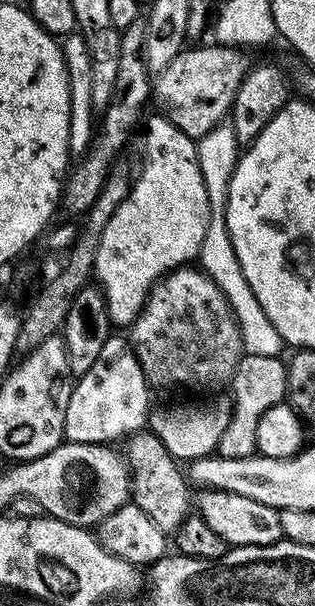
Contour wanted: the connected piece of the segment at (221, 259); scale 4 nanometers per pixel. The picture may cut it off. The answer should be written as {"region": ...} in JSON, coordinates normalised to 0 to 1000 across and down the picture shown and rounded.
{"region":[[[708,203],[689,206],[673,216],[660,216],[660,223],[625,228],[622,238],[635,282],[648,289],[648,309],[660,315],[660,335],[667,337],[660,381],[648,381],[648,401],[629,416],[635,442],[644,450],[676,460],[686,474],[698,474],[698,480],[711,480],[730,503],[752,505],[756,497],[803,498],[800,474],[787,474],[787,460],[775,460],[775,447],[762,447],[762,427],[749,427],[749,414],[737,408],[737,394],[724,388],[717,373],[724,309],[762,257],[756,231],[737,208],[727,203]]]}

